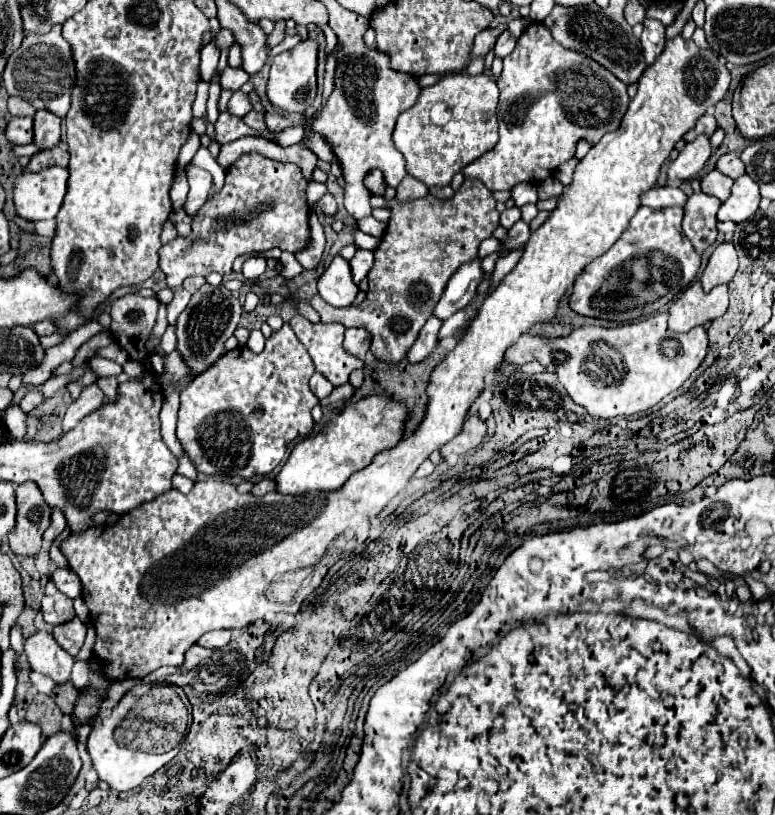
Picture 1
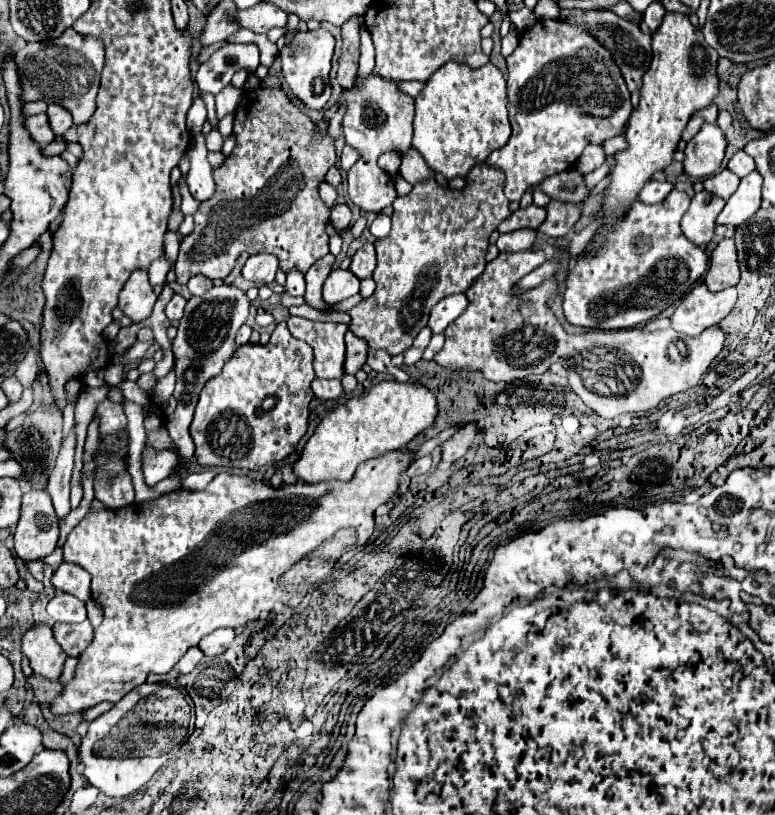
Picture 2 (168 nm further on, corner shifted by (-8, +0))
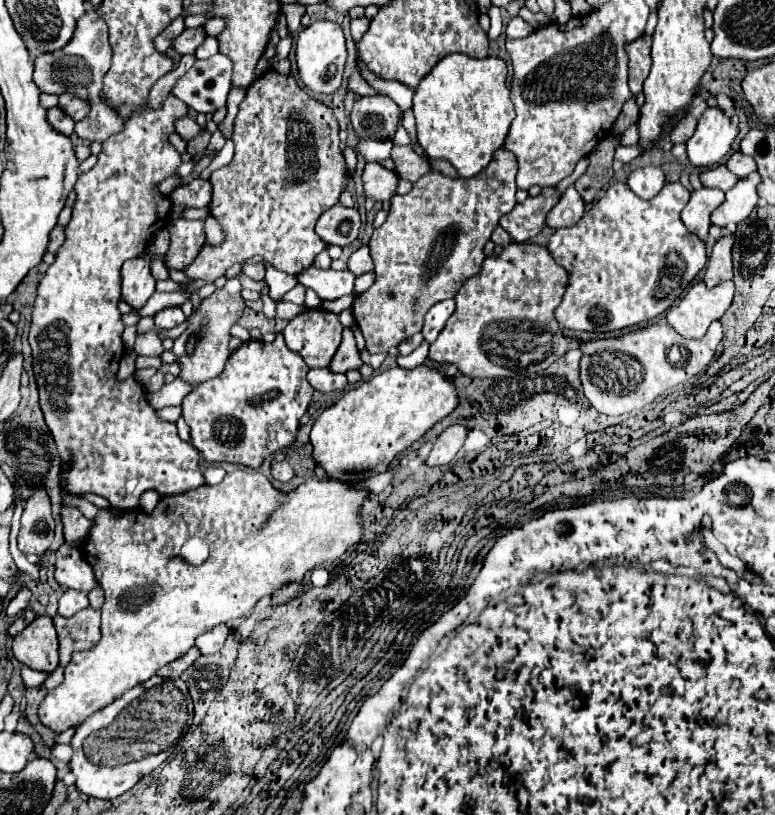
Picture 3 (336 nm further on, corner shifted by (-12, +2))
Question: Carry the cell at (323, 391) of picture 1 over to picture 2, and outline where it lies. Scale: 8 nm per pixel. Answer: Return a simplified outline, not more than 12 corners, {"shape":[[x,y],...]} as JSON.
{"shape":[[314,378],[312,392],[322,400],[342,394],[338,378]]}

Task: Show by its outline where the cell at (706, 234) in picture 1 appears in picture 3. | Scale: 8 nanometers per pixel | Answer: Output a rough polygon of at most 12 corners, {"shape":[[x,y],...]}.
{"shape":[[716,188],[694,190],[682,210],[684,226],[706,238],[710,214],[724,202]]}

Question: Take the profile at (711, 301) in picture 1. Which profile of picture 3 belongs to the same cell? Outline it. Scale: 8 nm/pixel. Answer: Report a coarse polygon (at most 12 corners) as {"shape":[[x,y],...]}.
{"shape":[[696,282],[668,310],[684,338],[702,338],[734,298],[734,282]]}

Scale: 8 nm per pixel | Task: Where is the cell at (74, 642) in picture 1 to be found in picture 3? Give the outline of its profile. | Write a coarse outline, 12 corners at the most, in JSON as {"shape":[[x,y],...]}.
{"shape":[[100,612],[54,616],[60,666],[100,640]]}

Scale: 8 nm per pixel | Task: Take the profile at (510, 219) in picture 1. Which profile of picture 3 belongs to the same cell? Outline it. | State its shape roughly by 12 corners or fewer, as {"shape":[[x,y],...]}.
{"shape":[[544,188],[528,196],[500,226],[514,242],[526,242],[542,230],[546,214],[560,194]]}

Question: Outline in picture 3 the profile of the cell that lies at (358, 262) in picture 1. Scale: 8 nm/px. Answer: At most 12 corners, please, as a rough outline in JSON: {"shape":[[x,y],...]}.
{"shape":[[368,246],[358,248],[348,260],[356,276],[374,270]]}

